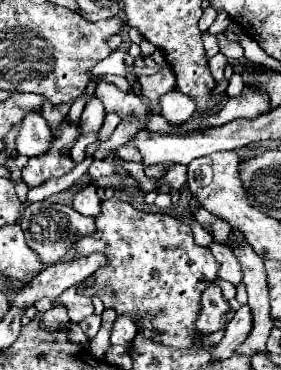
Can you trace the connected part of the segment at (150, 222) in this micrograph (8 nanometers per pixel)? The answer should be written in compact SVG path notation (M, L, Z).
M106 199L102 201L102 211L96 217L96 233L76 239L76 253L72 255L72 259L88 257L92 253L104 253L108 257L108 263L102 265L92 275L94 279L92 285L82 281L78 285L78 293L86 297L100 297L106 309L114 309L116 315L128 315L146 337L156 337L156 341L160 341L162 345L174 349L186 349L188 345L192 345L192 341L196 339L196 317L200 313L200 295L218 277L220 265L212 257L210 249L198 247L194 243L192 231L184 221L164 213L138 211L130 203L120 199Z

